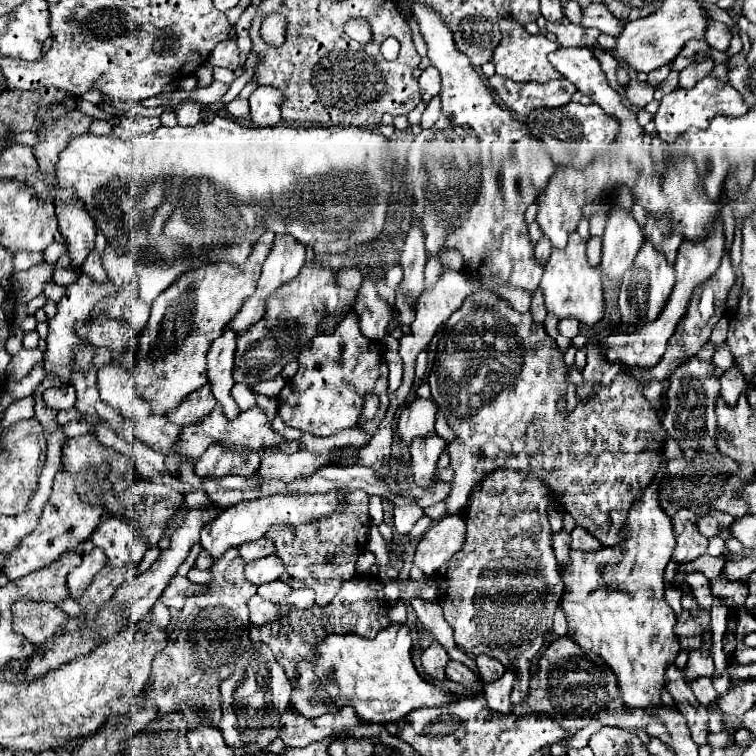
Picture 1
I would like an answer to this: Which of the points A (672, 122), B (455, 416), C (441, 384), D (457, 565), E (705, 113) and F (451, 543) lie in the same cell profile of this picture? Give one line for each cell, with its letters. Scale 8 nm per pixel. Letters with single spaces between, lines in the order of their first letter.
A E
B C
D
F

